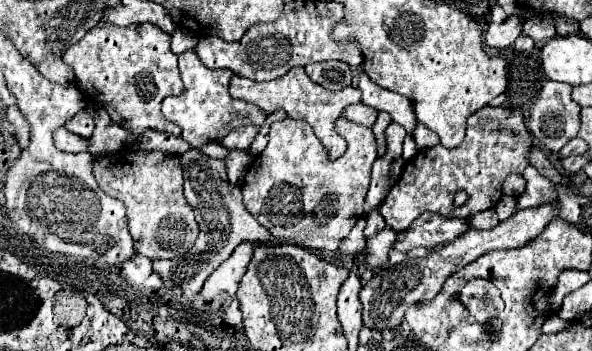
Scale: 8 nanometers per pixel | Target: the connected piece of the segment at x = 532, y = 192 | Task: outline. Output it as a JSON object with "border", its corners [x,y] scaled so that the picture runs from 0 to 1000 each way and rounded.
{"border":[[[892,473],[882,496],[889,507],[889,541],[875,558],[875,593],[895,593],[895,587],[909,587],[919,575],[932,575],[939,570],[939,541],[936,524],[912,501],[912,490],[905,490],[905,479]]]}

